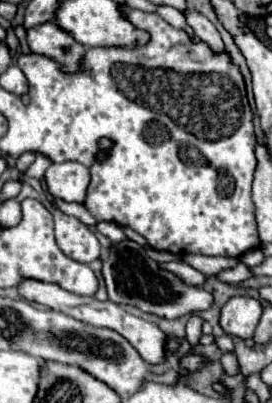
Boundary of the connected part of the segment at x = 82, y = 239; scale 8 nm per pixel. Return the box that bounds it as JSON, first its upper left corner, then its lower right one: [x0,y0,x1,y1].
[55,211,101,263]

